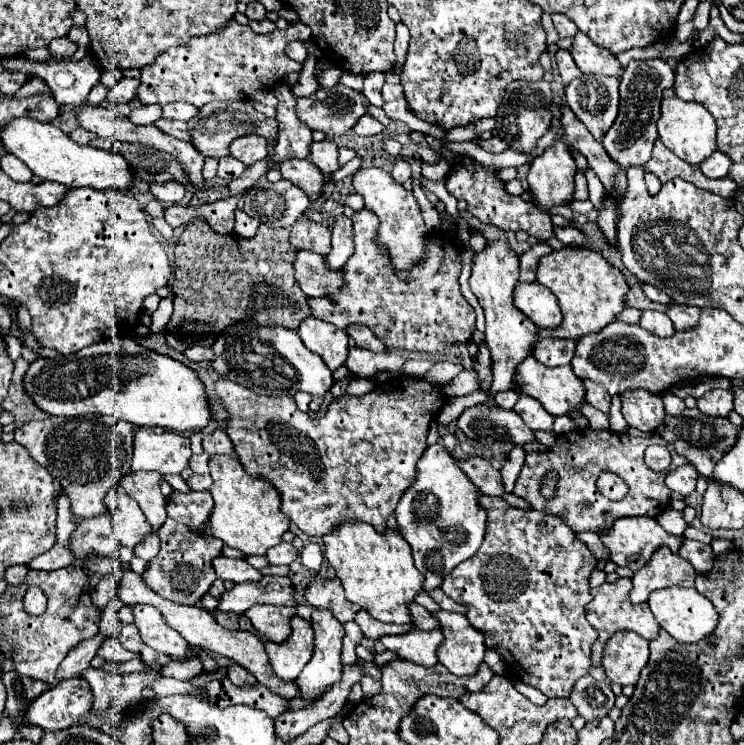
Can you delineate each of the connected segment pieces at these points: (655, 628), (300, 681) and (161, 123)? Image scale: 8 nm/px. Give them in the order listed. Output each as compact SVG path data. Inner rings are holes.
M617 579L615 583L603 583L601 587L597 589L591 589L591 601L587 603L585 607L585 615L587 615L587 621L597 629L599 633L599 639L593 643L593 649L591 649L591 661L595 667L601 667L601 657L603 657L603 647L605 643L609 641L609 637L617 631L623 631L623 629L629 629L629 631L635 631L639 633L641 637L645 637L647 641L655 639L659 635L659 623L655 621L651 609L647 607L647 603L641 603L641 605L631 605L629 601L629 595L627 595L627 579Z
M315 611L311 617L311 625L315 629L315 653L311 661L305 665L301 675L295 679L301 697L311 703L317 701L329 689L329 685L341 679L341 641L343 641L343 625L327 611Z
M159 119L155 125L157 125L163 133L167 133L167 135L173 135L173 137L183 139L183 141L191 141L191 137L189 137L189 129L187 129L187 123L183 123L183 121Z

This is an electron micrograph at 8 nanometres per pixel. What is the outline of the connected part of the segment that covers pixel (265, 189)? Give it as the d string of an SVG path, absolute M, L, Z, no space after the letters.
M259 179L245 195L245 207L243 211L255 219L259 219L261 223L265 225L271 225L271 227L285 227L289 229L303 213L305 209L309 209L309 197L299 189L295 187L293 183L289 181L279 181L279 183L271 183L267 179Z

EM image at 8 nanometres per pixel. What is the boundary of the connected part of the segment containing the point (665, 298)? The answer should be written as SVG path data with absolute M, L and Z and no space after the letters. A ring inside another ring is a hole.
M641 285L641 287L643 287L643 293L645 293L653 303L663 303L663 305L671 303L671 299L669 299L669 295L667 295L665 291L659 291L659 289L653 287L653 285Z

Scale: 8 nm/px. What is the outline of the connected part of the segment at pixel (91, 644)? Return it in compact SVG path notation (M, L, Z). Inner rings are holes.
M99 633L99 635L95 635L93 639L81 641L81 643L67 655L67 659L59 665L57 677L61 677L61 679L75 677L75 675L79 675L83 669L87 669L89 663L91 663L91 659L95 657L99 645L101 645L105 639L107 639L107 637L105 637L103 633Z

